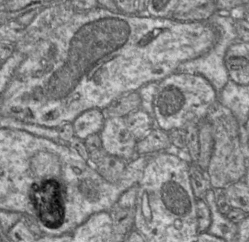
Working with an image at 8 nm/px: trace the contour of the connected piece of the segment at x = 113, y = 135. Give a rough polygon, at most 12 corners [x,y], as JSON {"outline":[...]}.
{"outline":[[106,116],[98,133],[111,156],[131,160],[137,141],[125,117]]}

